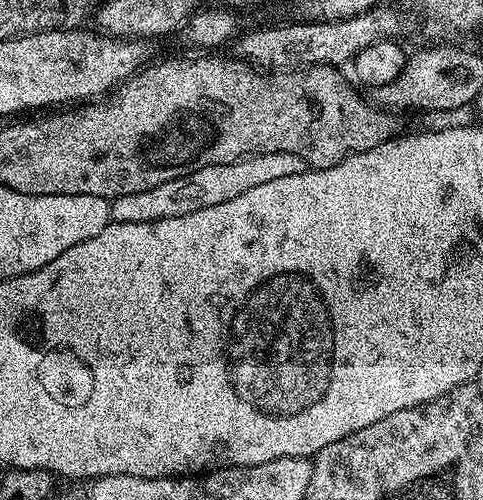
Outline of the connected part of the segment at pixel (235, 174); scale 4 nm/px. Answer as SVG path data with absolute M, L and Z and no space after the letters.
M265 153L250 155L247 159L238 159L225 165L209 165L205 169L192 171L190 175L165 181L157 189L145 193L129 193L129 197L117 197L110 200L111 217L117 223L152 223L158 219L181 217L197 209L209 209L209 205L221 205L221 201L230 201L232 197L241 197L265 181L274 181L280 177L293 177L308 170L307 162L293 153Z

